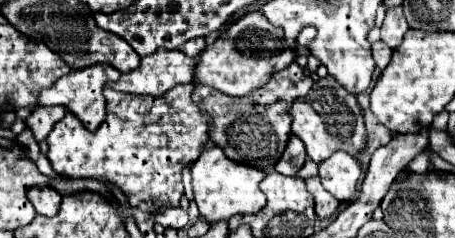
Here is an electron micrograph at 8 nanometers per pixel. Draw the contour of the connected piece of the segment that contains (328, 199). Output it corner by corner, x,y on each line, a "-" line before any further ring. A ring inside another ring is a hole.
316,175
316,177
308,177
308,179
304,179
304,181
306,181
308,191
312,193
312,197
314,197
314,201
316,201
316,215
318,215
320,219
334,215
334,211
338,209
340,203
338,203
338,199
334,199
334,197
322,187
320,177
318,177
318,175

